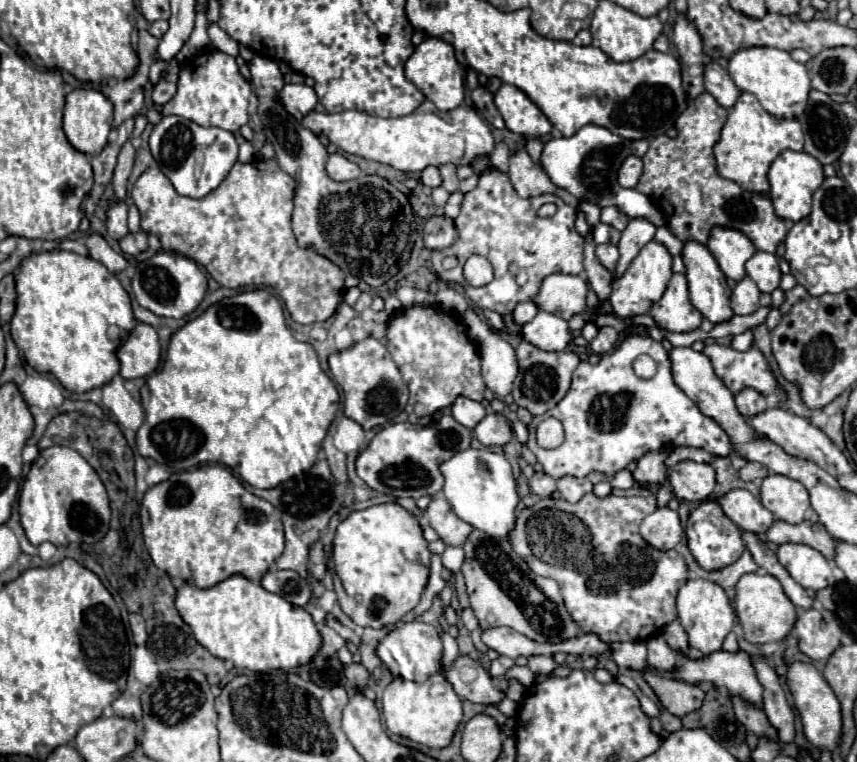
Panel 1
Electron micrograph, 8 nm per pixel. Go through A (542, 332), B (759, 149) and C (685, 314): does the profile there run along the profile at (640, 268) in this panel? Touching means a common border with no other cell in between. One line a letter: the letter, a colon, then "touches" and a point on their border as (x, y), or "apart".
A: apart
B: apart
C: touches (663, 292)

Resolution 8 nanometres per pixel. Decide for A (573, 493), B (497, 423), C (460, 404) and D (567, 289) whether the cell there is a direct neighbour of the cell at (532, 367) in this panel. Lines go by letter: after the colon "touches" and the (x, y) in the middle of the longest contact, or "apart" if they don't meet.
A: apart
B: apart
C: apart
D: apart

